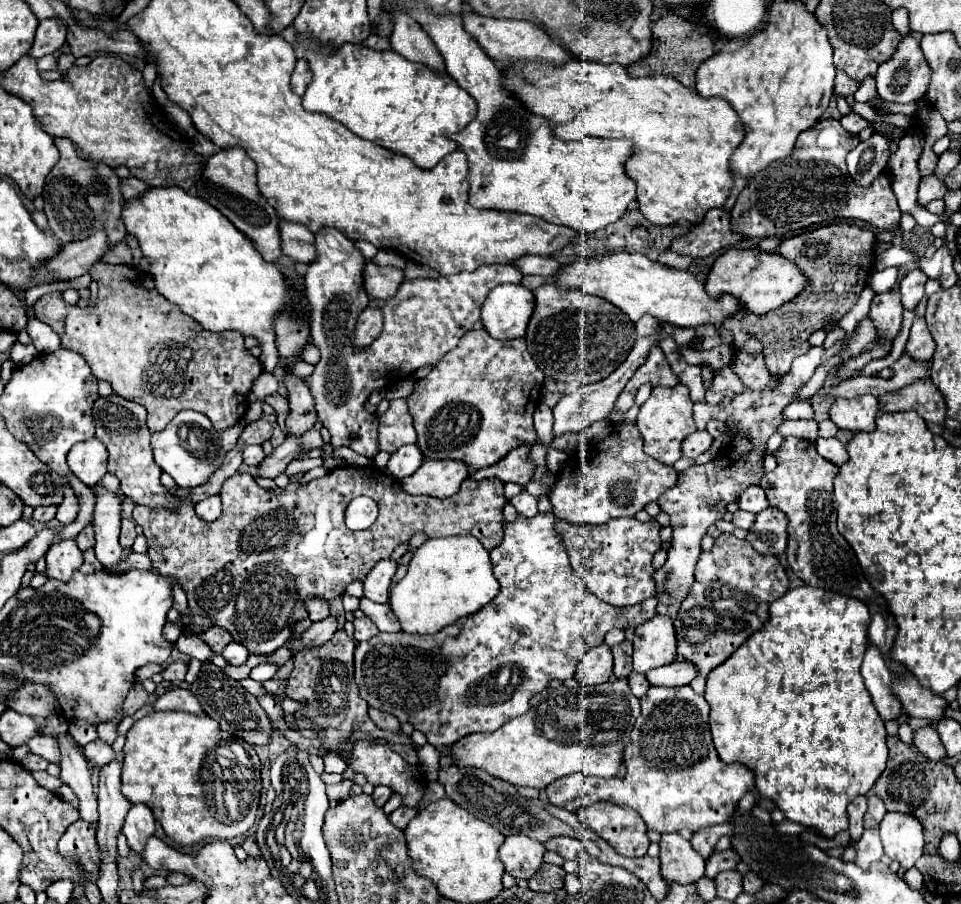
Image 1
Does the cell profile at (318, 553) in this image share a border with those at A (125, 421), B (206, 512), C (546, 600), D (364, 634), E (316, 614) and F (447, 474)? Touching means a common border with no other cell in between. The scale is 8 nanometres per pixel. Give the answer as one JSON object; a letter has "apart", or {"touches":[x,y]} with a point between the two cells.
{"A":{"touches":[160,507]},"B":{"touches":[212,520]},"C":{"touches":[502,540]},"D":"apart","E":{"touches":[313,596]},"F":{"touches":[428,494]}}

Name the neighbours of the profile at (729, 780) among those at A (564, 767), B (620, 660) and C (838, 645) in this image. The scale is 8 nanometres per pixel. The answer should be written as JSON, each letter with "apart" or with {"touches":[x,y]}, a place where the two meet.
{"A":{"touches":[578,772]},"B":"apart","C":{"touches":[717,751]}}

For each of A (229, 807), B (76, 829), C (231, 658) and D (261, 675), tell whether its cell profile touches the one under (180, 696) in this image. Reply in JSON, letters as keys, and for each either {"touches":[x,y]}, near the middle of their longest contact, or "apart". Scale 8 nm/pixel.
{"A":{"touches":[178,710]},"B":"apart","C":"apart","D":"apart"}

